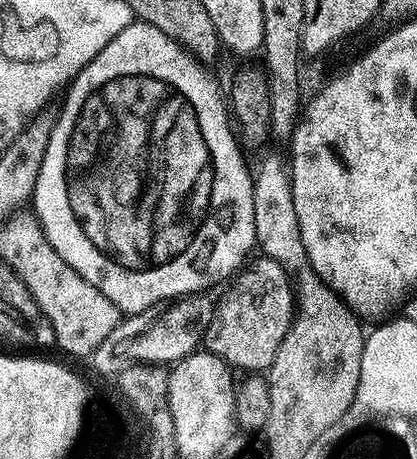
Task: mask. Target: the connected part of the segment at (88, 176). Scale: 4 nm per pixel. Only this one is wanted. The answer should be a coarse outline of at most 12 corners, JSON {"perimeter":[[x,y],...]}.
{"perimeter":[[134,20],[71,80],[30,202],[128,316],[256,246],[199,57]]}

